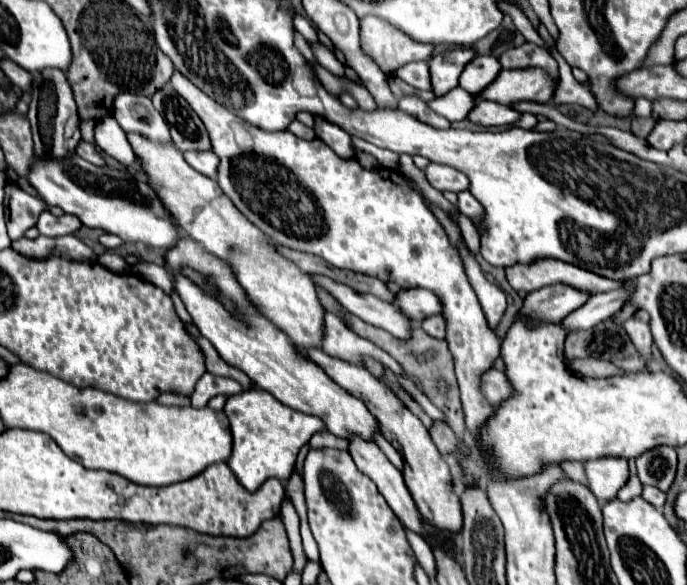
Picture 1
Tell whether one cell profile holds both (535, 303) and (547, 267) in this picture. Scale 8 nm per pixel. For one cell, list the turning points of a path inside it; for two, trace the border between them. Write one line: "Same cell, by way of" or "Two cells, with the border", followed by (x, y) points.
Two cells, with the border (528, 293), (540, 290), (544, 286), (550, 286), (550, 284), (565, 282), (574, 288), (587, 290), (591, 294)

